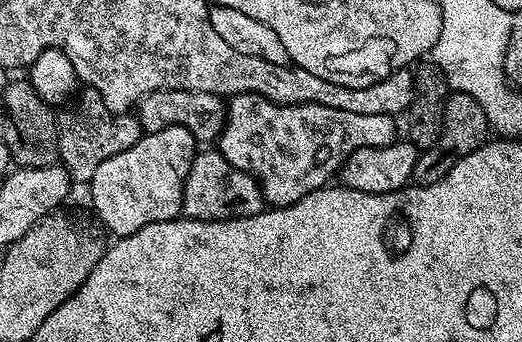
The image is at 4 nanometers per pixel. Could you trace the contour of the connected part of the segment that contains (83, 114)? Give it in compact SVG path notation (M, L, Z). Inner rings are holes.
M82 89L69 108L69 115L59 122L57 149L60 165L68 171L74 183L88 184L95 176L95 168L99 168L103 160L131 148L141 139L140 121L132 113L112 114L107 104L103 104L103 96L98 90Z

